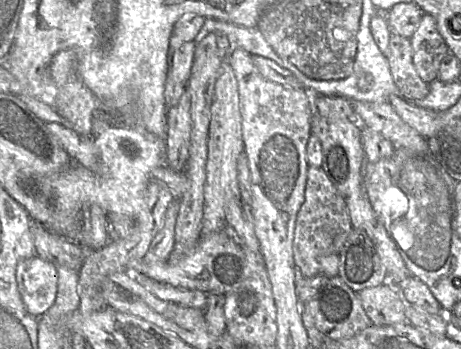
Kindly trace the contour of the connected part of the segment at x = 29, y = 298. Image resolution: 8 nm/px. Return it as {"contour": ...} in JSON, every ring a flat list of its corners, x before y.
{"contour":[[38,256,18,263,16,281,23,304,33,317,43,315,57,293,57,267]]}

